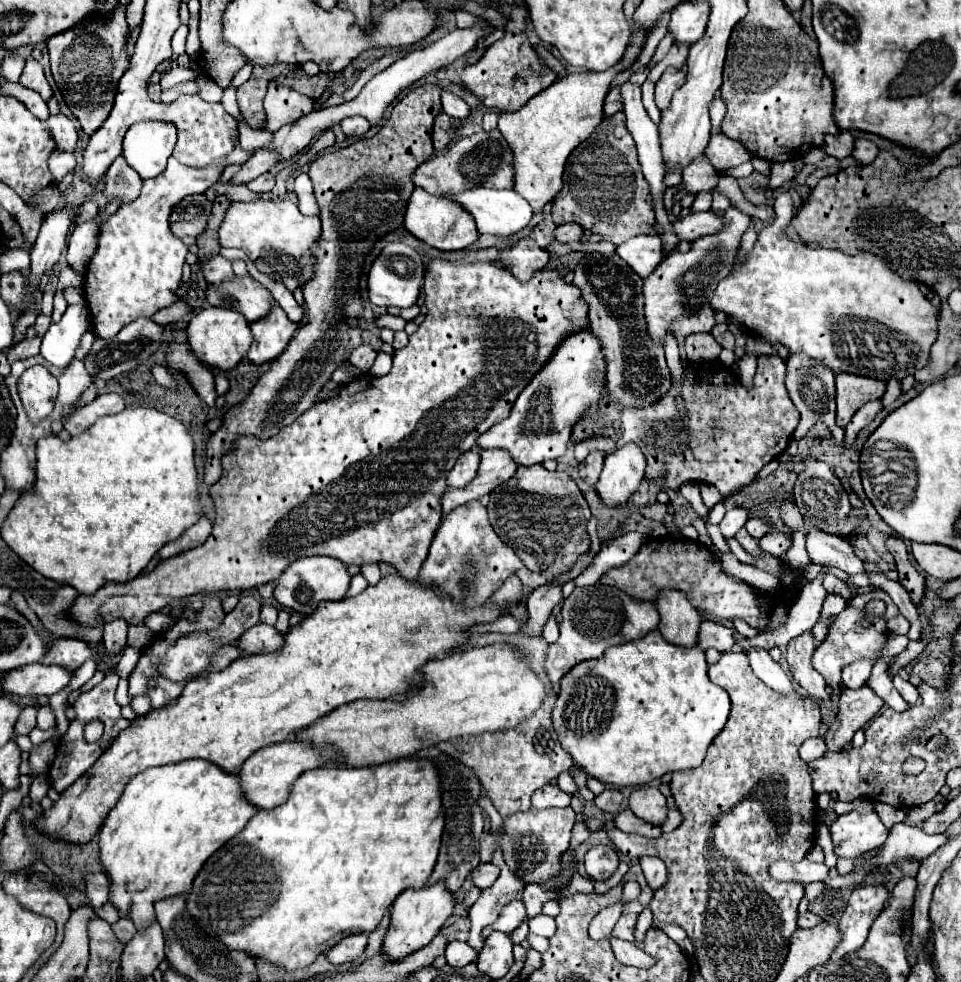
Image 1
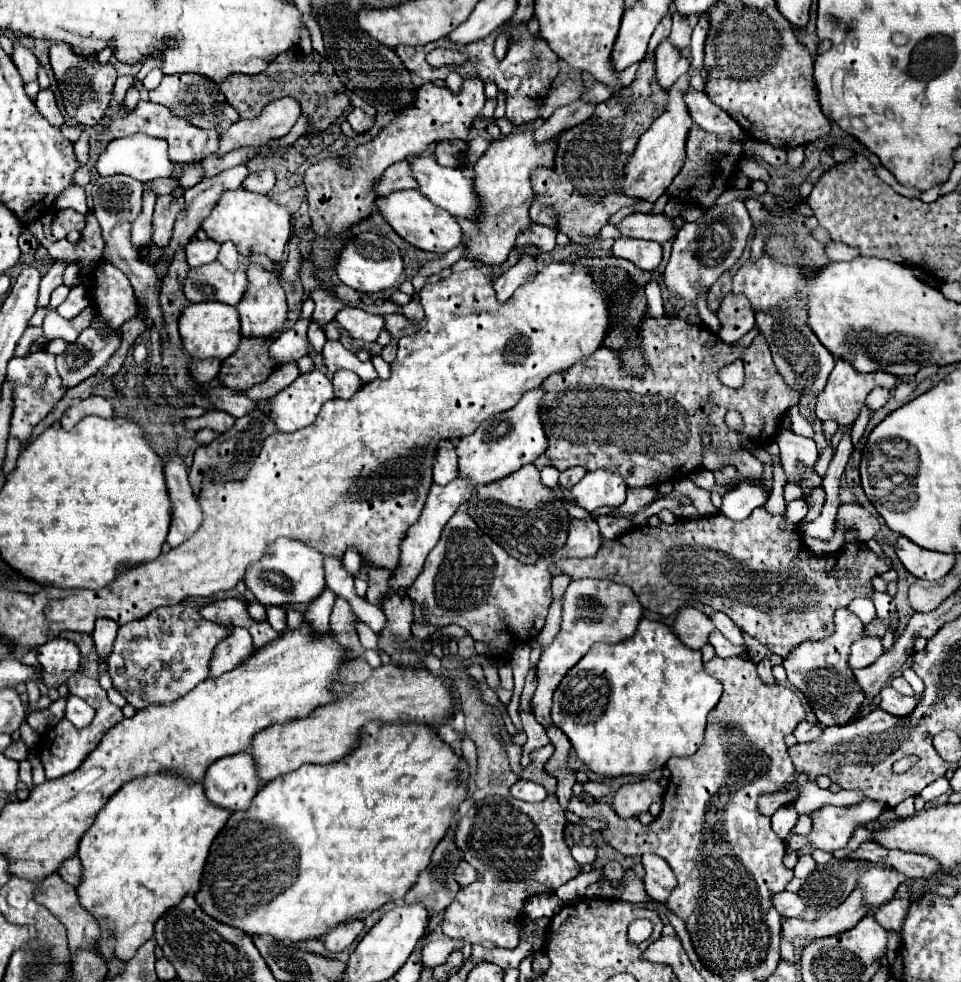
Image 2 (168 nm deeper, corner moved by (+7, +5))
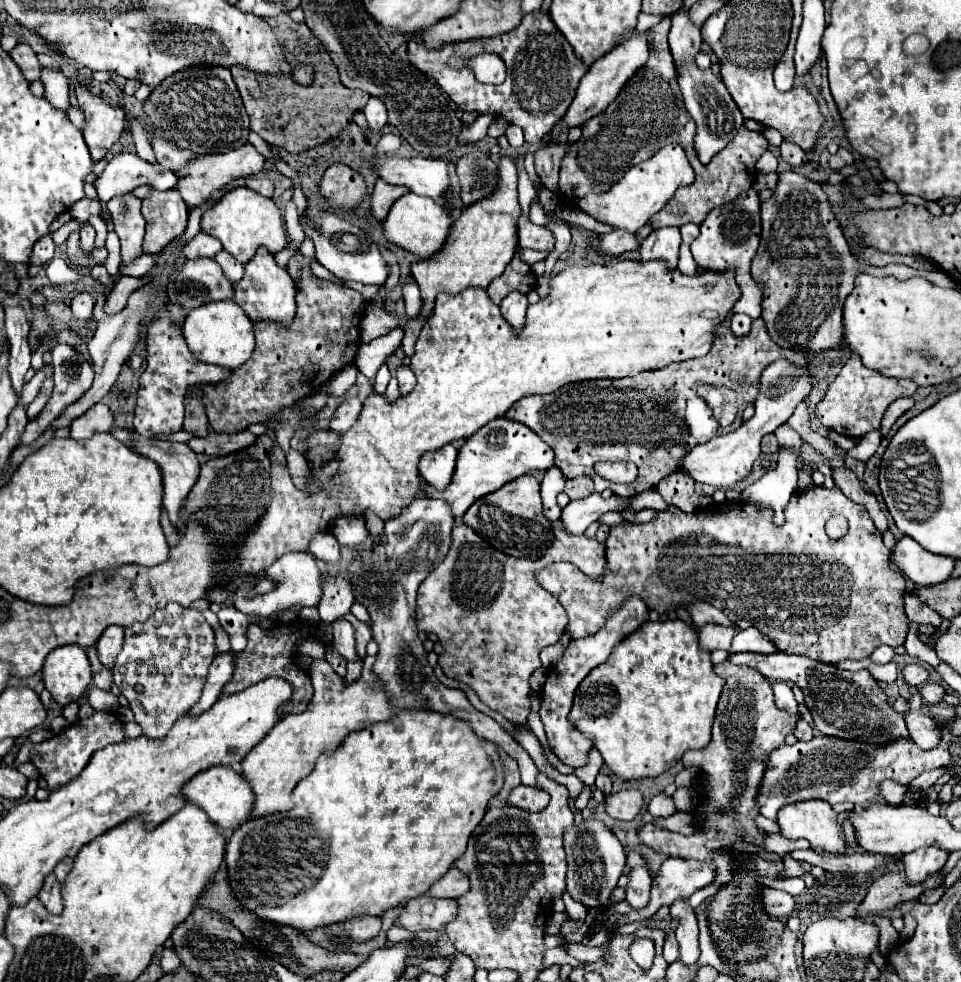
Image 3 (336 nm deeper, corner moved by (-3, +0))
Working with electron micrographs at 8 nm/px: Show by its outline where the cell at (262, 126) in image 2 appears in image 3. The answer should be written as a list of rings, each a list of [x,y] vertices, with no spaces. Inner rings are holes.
[[[245,144],[245,146],[241,146],[237,150],[231,150],[231,152],[225,152],[225,154],[197,156],[187,166],[183,166],[179,170],[173,170],[177,174],[177,178],[179,178],[175,190],[181,194],[181,198],[185,200],[185,204],[189,208],[195,208],[195,206],[203,204],[213,190],[223,188],[231,180],[247,178],[247,176],[257,176],[263,170],[263,164],[265,164],[265,158],[251,144]]]

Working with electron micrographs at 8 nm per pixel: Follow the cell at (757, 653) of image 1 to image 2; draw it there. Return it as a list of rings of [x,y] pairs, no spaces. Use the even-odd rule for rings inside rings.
[[[715,613],[715,615],[711,617],[711,621],[715,623],[715,627],[717,627],[733,645],[747,645],[741,629],[739,629],[725,613]]]

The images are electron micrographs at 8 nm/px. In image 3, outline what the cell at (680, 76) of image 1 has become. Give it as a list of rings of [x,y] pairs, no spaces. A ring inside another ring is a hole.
[[[679,10],[673,14],[673,26],[669,32],[669,46],[675,62],[683,62],[693,58],[701,50],[701,30],[695,26],[687,14],[687,10]]]

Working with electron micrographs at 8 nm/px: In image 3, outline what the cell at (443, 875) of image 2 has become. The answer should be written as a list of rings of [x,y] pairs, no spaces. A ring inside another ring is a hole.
[[[427,894],[407,900],[403,912],[397,916],[395,926],[411,932],[441,930],[457,914],[455,900],[431,900]]]

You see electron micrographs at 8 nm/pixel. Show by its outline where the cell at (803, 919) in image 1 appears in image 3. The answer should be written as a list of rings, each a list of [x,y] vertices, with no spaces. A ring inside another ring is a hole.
[[[761,888],[761,902],[765,912],[773,918],[787,918],[795,910],[793,896],[773,888]]]

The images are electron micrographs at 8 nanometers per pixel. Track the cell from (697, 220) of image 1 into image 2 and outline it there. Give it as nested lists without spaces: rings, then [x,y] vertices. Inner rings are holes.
[[[633,213],[625,217],[619,225],[623,237],[637,237],[637,239],[653,239],[657,243],[673,241],[677,235],[675,223],[667,215],[651,215],[651,213]]]

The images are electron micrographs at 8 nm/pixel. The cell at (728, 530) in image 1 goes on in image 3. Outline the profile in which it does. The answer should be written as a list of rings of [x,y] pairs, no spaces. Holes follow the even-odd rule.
[[[779,448],[779,466],[747,486],[741,494],[741,500],[757,506],[769,506],[775,512],[783,510],[791,494],[797,490],[797,458],[799,456],[795,450]]]

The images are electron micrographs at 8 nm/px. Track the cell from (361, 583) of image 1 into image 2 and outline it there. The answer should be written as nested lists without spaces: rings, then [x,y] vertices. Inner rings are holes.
[[[325,589],[313,603],[309,603],[309,607],[305,611],[305,619],[313,625],[315,631],[329,629],[329,617],[331,617],[331,609],[333,609],[335,599],[337,599],[337,595],[331,589]]]

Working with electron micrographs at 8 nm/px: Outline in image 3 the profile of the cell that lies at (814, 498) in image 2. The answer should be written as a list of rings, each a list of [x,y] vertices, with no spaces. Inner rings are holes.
[[[815,486],[811,490],[793,492],[783,512],[785,524],[775,526],[773,510],[753,506],[751,502],[713,502],[711,506],[691,514],[667,506],[667,510],[657,512],[651,522],[633,524],[625,520],[609,530],[605,542],[607,574],[603,582],[585,578],[577,568],[569,566],[569,562],[549,564],[539,570],[535,578],[567,610],[569,624],[565,632],[571,638],[595,634],[605,626],[609,614],[617,610],[625,598],[641,596],[647,608],[657,612],[667,612],[671,602],[677,608],[693,602],[709,602],[735,626],[755,626],[763,634],[769,634],[781,652],[801,654],[823,664],[835,664],[847,658],[867,658],[881,644],[891,648],[905,644],[911,626],[903,612],[905,578],[899,570],[893,570],[891,550],[883,544],[881,532],[875,528],[865,506],[849,500],[837,486]],[[833,514],[843,514],[849,520],[849,532],[839,540],[831,540],[825,534],[825,522]]]

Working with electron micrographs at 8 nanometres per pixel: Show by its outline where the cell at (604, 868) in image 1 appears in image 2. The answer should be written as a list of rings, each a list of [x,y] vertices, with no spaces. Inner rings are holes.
[[[607,861],[605,865],[603,865],[603,875],[611,881],[611,883],[617,883],[621,877],[623,877],[623,867],[617,863],[617,861]]]

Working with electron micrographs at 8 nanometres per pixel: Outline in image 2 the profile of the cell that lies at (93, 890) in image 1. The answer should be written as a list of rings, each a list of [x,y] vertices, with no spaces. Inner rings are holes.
[[[71,857],[71,859],[67,859],[67,861],[59,867],[57,873],[59,873],[59,875],[63,877],[63,881],[67,881],[69,885],[79,887],[79,883],[81,883],[81,879],[83,879],[83,867],[81,867],[79,857]]]

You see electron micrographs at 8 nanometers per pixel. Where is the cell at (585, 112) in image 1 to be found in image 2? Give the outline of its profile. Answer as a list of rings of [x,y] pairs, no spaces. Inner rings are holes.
[[[523,125],[519,127],[519,131],[513,131],[489,145],[487,153],[479,159],[479,165],[475,165],[473,175],[475,189],[479,189],[479,193],[483,193],[483,199],[487,201],[487,221],[483,221],[483,225],[477,225],[481,231],[479,237],[465,239],[465,245],[469,249],[465,255],[467,259],[479,259],[483,263],[503,263],[509,257],[509,251],[517,243],[517,235],[533,225],[529,217],[529,207],[535,199],[531,173],[537,167],[551,169],[555,149],[557,137],[537,143],[531,125]]]

